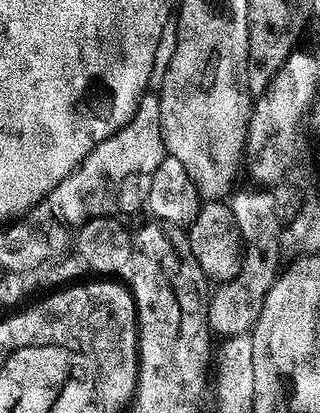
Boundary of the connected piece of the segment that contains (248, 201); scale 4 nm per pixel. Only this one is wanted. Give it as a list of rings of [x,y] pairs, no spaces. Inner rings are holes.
[[[240,187],[232,191],[229,197],[233,218],[243,240],[243,265],[233,279],[222,281],[216,287],[219,289],[216,292],[214,289],[207,301],[207,326],[220,338],[246,336],[250,333],[261,314],[261,306],[281,271],[279,252],[281,253],[283,243],[284,225],[277,218],[271,192],[255,187],[257,188]]]

